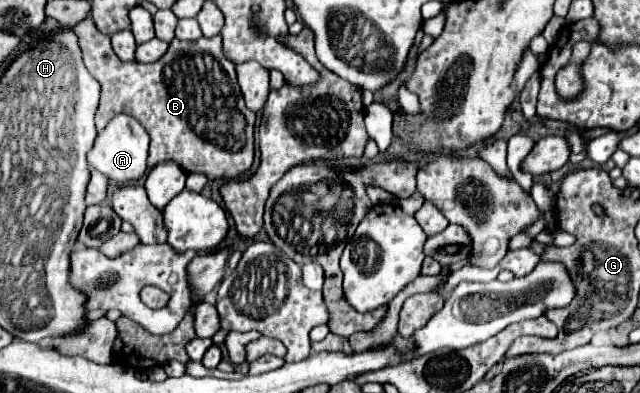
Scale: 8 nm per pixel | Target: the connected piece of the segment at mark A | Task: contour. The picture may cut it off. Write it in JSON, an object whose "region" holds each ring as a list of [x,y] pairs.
{"region":[[[118,114],[114,116],[108,126],[96,136],[96,142],[92,150],[88,152],[88,164],[102,172],[110,182],[116,184],[126,184],[140,180],[146,172],[146,158],[148,158],[148,132],[134,120],[132,116]]]}

